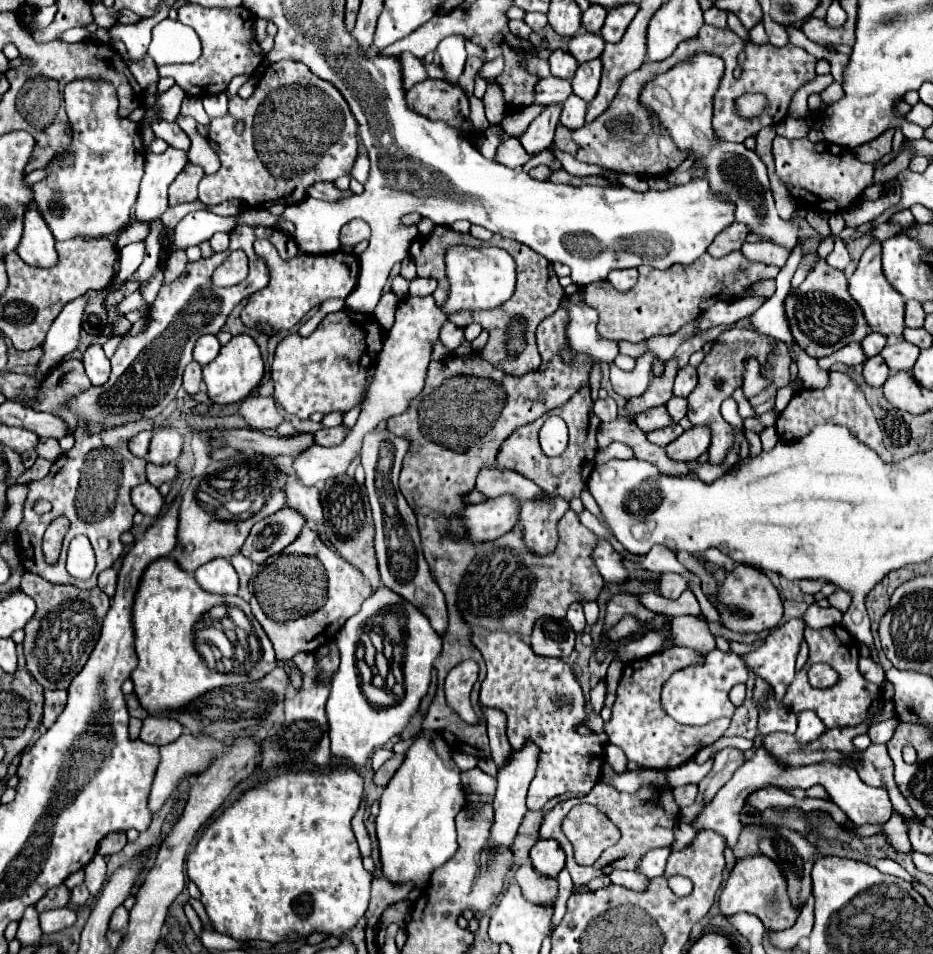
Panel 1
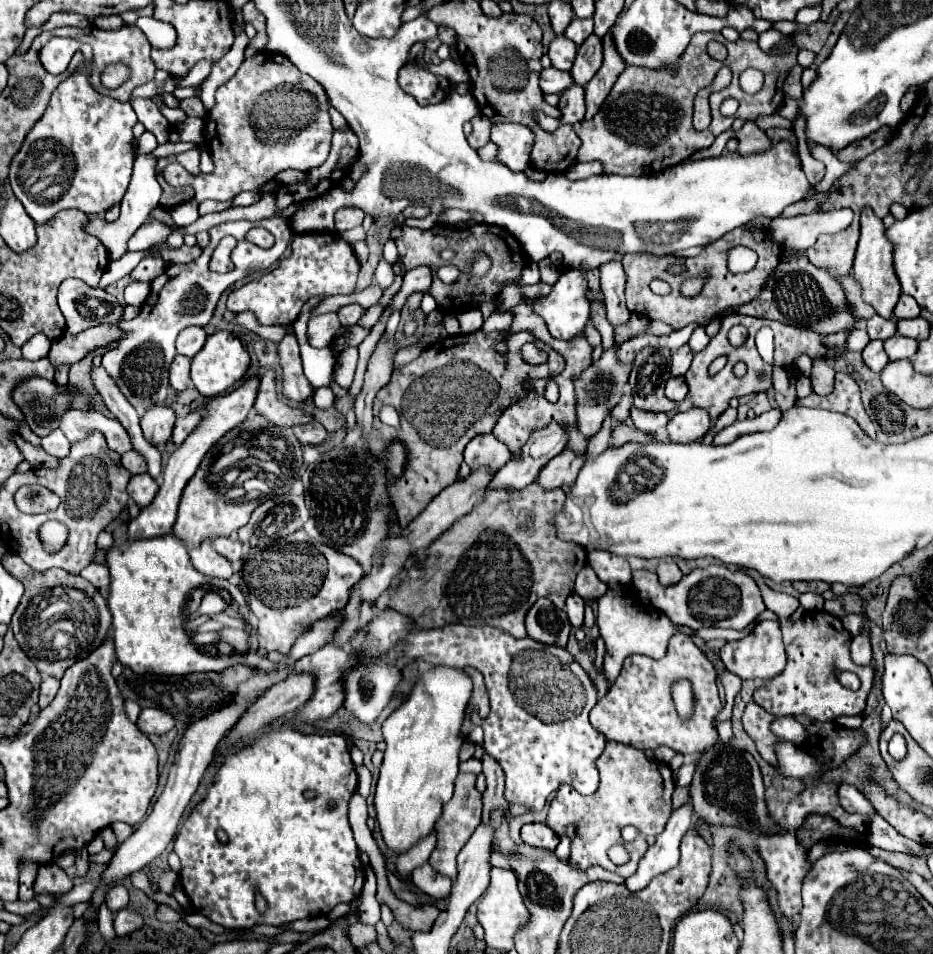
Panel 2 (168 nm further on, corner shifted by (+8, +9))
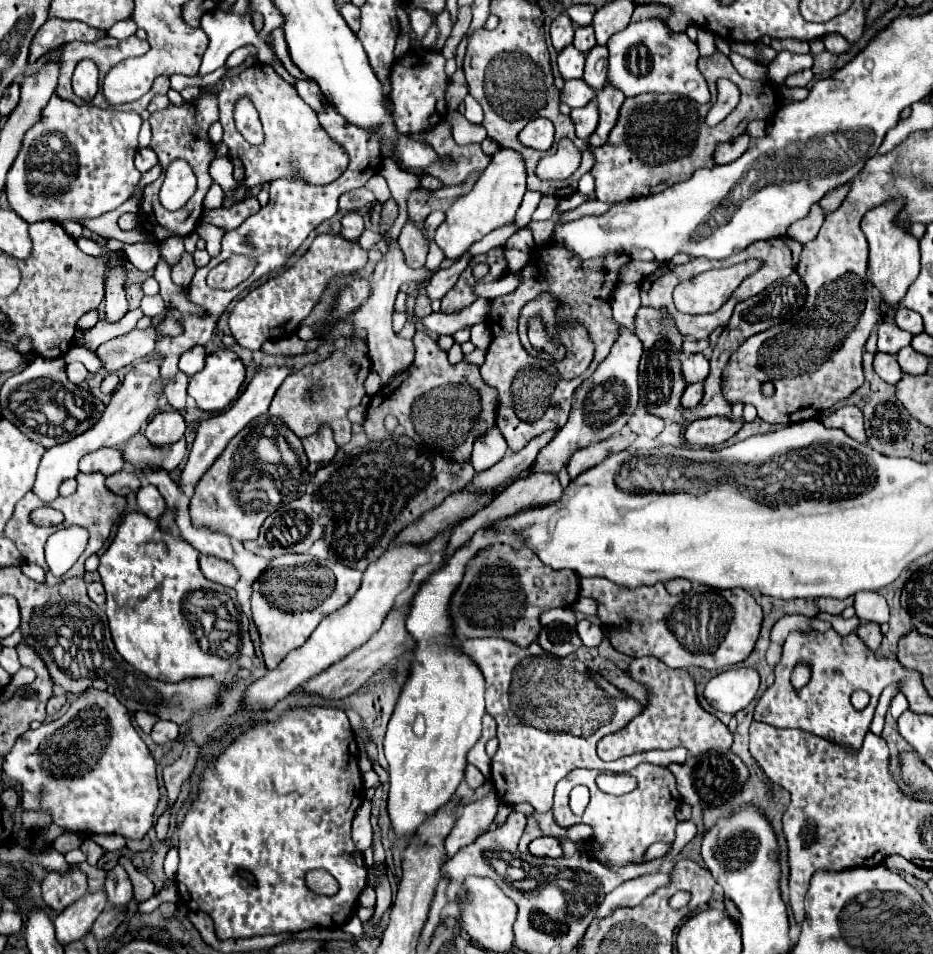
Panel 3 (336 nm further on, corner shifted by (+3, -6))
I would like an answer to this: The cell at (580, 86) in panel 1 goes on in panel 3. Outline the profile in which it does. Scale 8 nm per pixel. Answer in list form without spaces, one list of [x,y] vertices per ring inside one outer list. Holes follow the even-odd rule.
[[[593,46],[587,52],[587,62],[585,62],[585,74],[583,80],[595,88],[601,90],[605,86],[605,76],[607,76],[607,46]]]

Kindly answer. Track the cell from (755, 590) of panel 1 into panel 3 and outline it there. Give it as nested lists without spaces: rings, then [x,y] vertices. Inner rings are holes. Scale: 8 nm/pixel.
[[[581,578],[579,594],[593,598],[597,602],[597,616],[601,624],[609,630],[607,638],[611,640],[617,652],[631,658],[655,656],[661,662],[665,662],[669,668],[681,668],[681,670],[689,666],[699,666],[705,670],[721,670],[725,666],[743,662],[755,648],[761,630],[761,620],[763,620],[761,606],[755,602],[753,596],[749,596],[741,588],[713,590],[709,586],[693,584],[689,594],[671,596],[663,584],[629,590],[629,588],[617,588],[617,584],[605,578]]]

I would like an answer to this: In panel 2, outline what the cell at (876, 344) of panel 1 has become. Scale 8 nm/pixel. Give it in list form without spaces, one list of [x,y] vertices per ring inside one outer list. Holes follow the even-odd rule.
[[[874,315],[866,321],[866,331],[870,335],[870,339],[888,339],[892,335],[896,335],[896,323],[890,319],[884,319],[880,315]]]

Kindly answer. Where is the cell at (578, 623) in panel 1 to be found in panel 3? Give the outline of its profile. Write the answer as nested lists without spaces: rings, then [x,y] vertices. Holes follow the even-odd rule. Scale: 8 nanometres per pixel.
[[[581,620],[577,624],[577,632],[579,632],[579,636],[587,648],[597,648],[601,644],[601,640],[605,638],[603,628],[597,624],[591,624],[589,620]]]

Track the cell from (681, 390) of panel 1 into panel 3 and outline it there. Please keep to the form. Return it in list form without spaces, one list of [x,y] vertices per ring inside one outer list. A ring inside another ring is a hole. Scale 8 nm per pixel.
[[[689,354],[683,356],[683,376],[687,384],[693,382],[703,382],[705,376],[709,374],[709,360],[705,358],[705,354]]]

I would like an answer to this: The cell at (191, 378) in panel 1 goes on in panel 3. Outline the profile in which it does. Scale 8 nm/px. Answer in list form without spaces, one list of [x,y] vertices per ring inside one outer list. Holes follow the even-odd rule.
[[[177,372],[175,378],[171,378],[165,384],[165,398],[173,410],[183,410],[185,408],[185,398],[187,398],[187,382],[189,378],[183,372]]]

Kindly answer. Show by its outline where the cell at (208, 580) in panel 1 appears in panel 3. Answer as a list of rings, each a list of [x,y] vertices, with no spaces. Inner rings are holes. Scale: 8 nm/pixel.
[[[201,554],[199,556],[199,566],[201,566],[201,572],[205,574],[205,578],[209,578],[211,582],[233,588],[239,580],[239,572],[235,570],[235,566],[231,562],[219,560],[215,556],[203,556]]]

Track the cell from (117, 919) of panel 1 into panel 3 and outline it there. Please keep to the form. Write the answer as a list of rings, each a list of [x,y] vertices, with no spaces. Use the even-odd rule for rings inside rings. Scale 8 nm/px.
[[[121,864],[107,870],[105,876],[105,892],[113,906],[127,906],[133,900],[133,886],[131,880]]]

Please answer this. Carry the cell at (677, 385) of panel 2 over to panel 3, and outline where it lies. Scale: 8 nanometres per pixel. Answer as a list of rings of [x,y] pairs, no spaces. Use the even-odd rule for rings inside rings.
[[[689,384],[683,398],[681,398],[681,404],[685,408],[695,408],[703,398],[703,384]]]

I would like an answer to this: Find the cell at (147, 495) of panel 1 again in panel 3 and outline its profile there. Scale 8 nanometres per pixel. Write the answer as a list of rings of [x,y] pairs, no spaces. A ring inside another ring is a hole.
[[[151,484],[143,486],[143,488],[137,492],[137,504],[139,504],[139,510],[141,510],[143,514],[147,514],[149,518],[153,518],[153,520],[157,520],[157,518],[167,510],[161,492],[159,492],[155,486],[151,486]]]

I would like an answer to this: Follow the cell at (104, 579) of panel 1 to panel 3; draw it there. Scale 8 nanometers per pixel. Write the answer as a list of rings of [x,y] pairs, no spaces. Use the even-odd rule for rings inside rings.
[[[93,582],[87,586],[87,592],[89,592],[89,598],[97,604],[97,606],[105,606],[105,588],[101,582]]]

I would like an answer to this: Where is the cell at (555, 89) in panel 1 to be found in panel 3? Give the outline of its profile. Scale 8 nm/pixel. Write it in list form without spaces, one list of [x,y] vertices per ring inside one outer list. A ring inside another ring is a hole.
[[[569,80],[565,82],[565,88],[561,92],[561,102],[569,104],[571,108],[581,108],[589,104],[597,96],[597,90],[593,90],[585,80]]]

